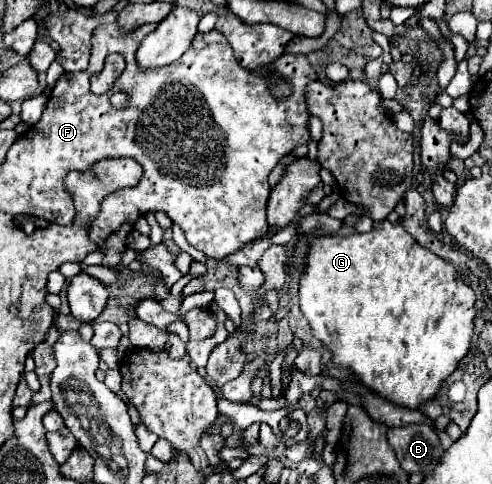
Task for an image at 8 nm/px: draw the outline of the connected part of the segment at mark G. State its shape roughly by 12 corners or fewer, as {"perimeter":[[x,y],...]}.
{"perimeter":[[400,223],[310,241],[300,311],[408,409],[468,355],[474,291]]}

